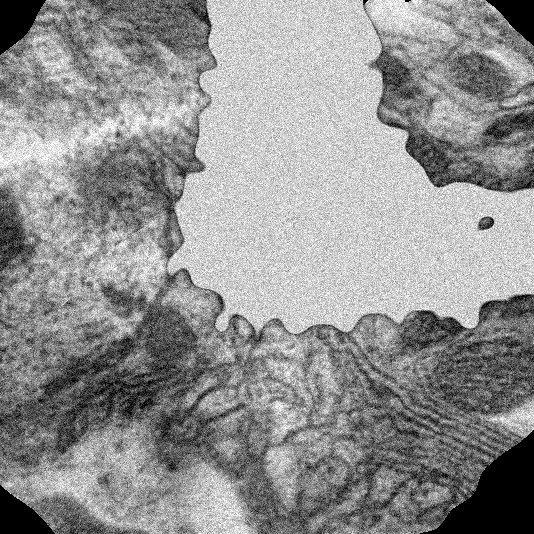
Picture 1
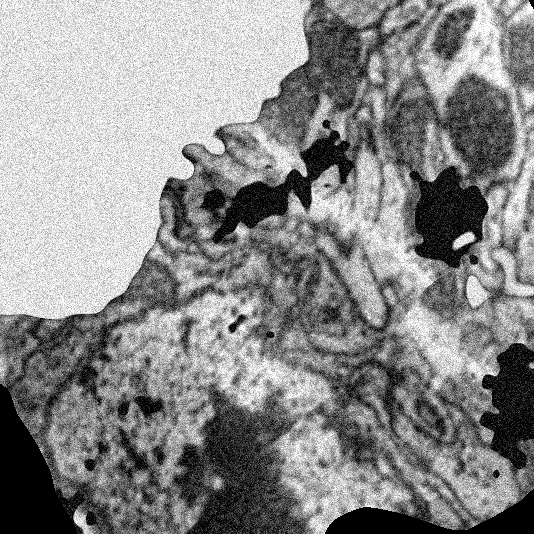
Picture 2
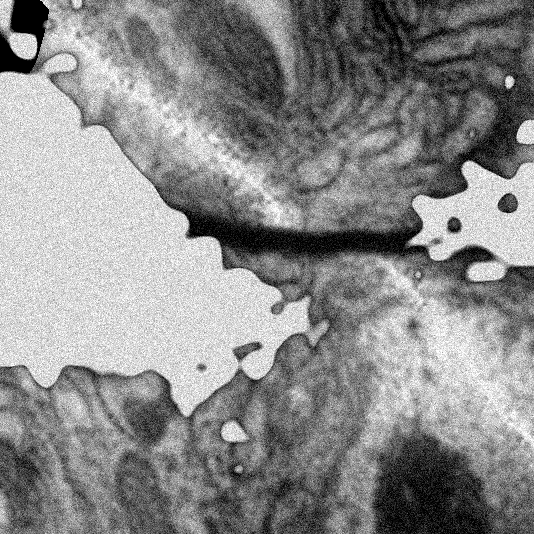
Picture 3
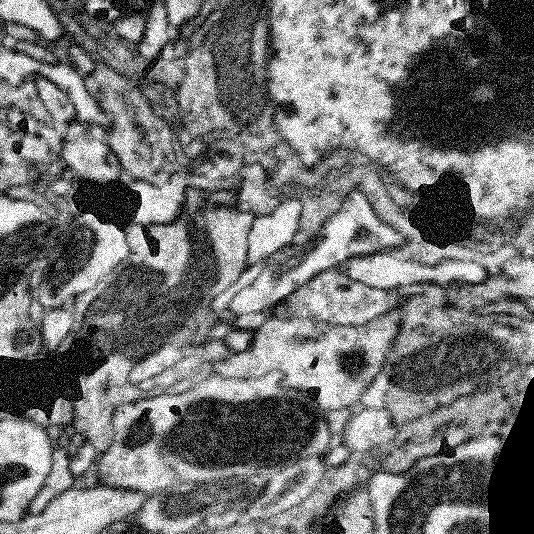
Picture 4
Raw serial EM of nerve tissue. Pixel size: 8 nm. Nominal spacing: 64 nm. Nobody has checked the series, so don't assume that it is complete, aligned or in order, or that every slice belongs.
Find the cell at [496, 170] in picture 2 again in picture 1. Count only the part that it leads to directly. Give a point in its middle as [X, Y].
[441, 117]

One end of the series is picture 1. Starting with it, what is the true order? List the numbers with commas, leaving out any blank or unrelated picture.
1, 2, 3, 4

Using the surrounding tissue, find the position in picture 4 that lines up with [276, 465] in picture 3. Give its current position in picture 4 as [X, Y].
[393, 247]

